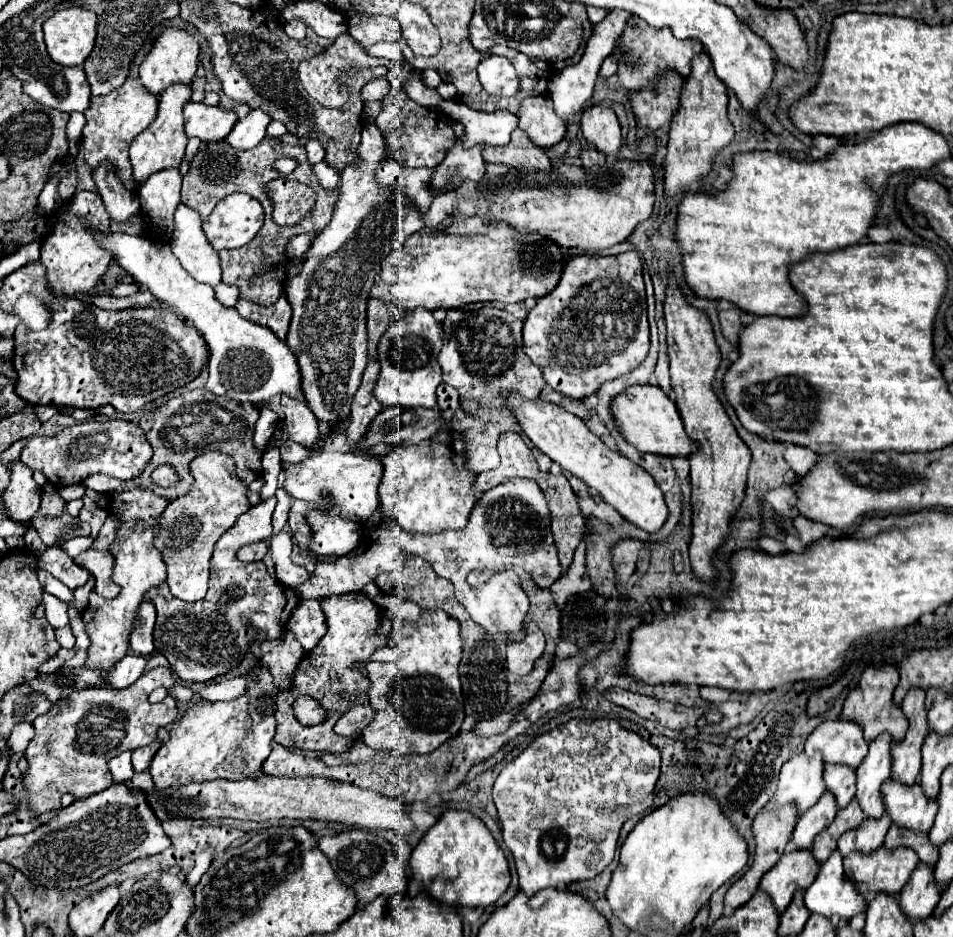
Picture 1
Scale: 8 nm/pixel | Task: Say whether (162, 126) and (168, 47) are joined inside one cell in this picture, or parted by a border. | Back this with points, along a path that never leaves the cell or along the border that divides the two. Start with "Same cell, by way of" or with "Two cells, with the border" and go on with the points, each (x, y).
Two cells, with the border (158, 96), (166, 88), (169, 88), (169, 85), (177, 83), (193, 84)

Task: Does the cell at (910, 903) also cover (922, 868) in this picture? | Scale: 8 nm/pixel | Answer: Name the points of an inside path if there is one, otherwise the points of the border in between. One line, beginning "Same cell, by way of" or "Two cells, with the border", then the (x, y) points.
Same cell, by way of (916, 886)

